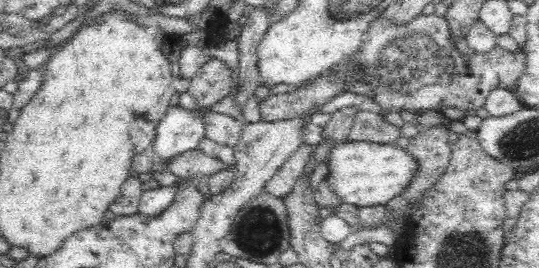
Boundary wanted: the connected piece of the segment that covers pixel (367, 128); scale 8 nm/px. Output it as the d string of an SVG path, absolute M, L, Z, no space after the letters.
M358 109L349 135L351 141L390 144L401 136L400 130L386 122L381 114Z

